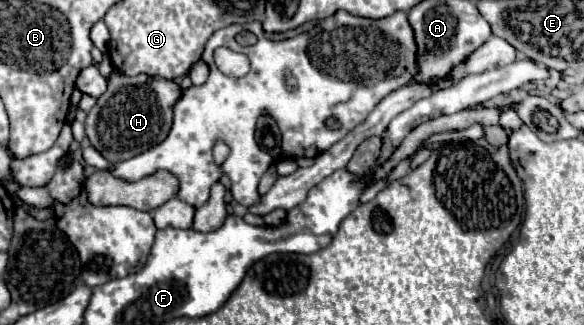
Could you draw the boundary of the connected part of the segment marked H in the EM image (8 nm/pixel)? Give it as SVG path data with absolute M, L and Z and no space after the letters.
M118 70L110 72L108 90L98 98L98 106L88 112L86 136L90 144L112 164L130 160L152 146L160 144L172 126L172 106L182 96L176 82L158 76L126 76Z

